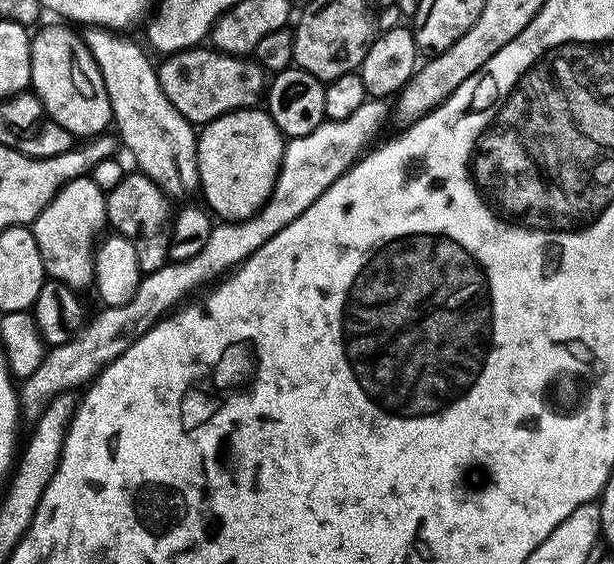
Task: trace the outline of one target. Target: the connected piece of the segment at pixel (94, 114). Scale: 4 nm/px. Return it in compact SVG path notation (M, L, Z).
M40 26L40 31L36 30L31 36L30 90L43 102L47 116L57 121L61 129L69 129L71 135L94 137L104 134L113 120L105 81L101 81L101 69L97 69L97 61L93 61L93 53L89 53L86 38L78 35L74 26L59 26L63 27Z

